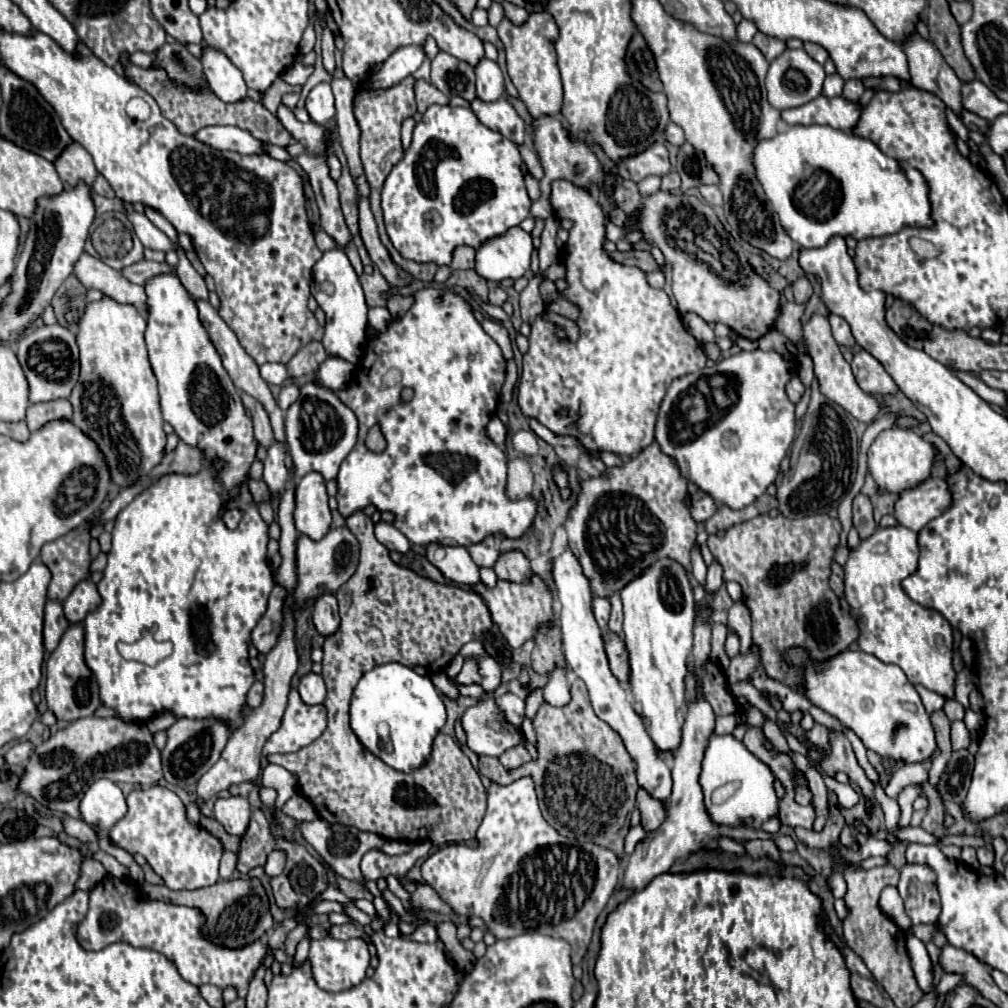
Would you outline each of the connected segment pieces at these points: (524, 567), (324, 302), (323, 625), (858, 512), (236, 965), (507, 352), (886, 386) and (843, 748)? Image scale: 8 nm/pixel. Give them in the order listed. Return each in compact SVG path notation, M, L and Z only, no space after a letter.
M520 551L500 555L494 565L494 571L498 579L504 581L530 581L530 577L534 575L530 561Z
M332 249L322 255L322 259L312 269L312 297L318 301L320 309L326 313L326 333L322 345L328 355L346 359L350 363L358 363L366 351L366 323L368 323L368 305L364 299L364 291L360 279L348 261L342 249Z
M320 595L314 603L314 625L322 637L328 637L338 631L340 617L338 617L338 603L334 595Z
M858 493L854 497L852 511L854 511L854 527L858 529L860 539L864 541L866 537L872 537L874 531L876 531L876 523L872 519L872 501L870 501L870 497L866 497L864 493Z
M104 877L90 891L90 909L86 917L80 921L76 937L82 949L100 951L112 943L128 943L132 947L146 947L166 955L180 971L180 975L192 985L200 987L212 983L220 989L236 987L238 995L244 999L248 991L248 981L252 973L258 969L266 947L262 941L256 941L244 949L224 949L208 943L200 935L200 927L204 917L198 909L172 905L164 901L146 901L140 897L138 887L132 879L116 879Z
M484 319L482 327L500 345L504 357L512 359L512 345L510 345L510 337L508 337L508 331L504 329L504 325L498 323L498 321L494 321L494 319Z
M860 349L852 359L852 373L858 385L872 395L894 395L898 391L892 377L886 373L882 363L874 359L868 351Z
M828 729L830 731L830 753L826 755L826 759L822 761L822 769L826 775L834 777L836 773L846 773L858 787L860 791L874 801L874 793L872 793L872 783L868 781L868 777L864 775L862 767L858 765L852 745L846 739L844 731L836 731L836 729Z

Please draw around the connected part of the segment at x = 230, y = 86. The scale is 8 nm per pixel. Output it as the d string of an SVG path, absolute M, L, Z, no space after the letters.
M206 47L202 53L202 65L208 85L218 99L226 103L238 103L248 97L248 87L242 79L240 69L234 67L224 53Z

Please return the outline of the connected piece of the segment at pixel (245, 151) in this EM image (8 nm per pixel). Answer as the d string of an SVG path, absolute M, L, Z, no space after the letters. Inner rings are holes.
M212 125L206 129L200 129L196 133L196 139L200 139L202 143L214 147L214 149L228 149L228 151L236 151L242 155L262 155L264 145L262 141L258 141L252 133L246 133L238 127L230 127L230 125Z

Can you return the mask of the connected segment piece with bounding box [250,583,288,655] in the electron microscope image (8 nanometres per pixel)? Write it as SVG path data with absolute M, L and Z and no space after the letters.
M276 583L276 587L270 593L270 599L268 599L268 609L252 631L252 637L250 637L252 645L264 655L278 643L278 635L282 631L280 623L282 623L286 599L288 599L288 591Z

